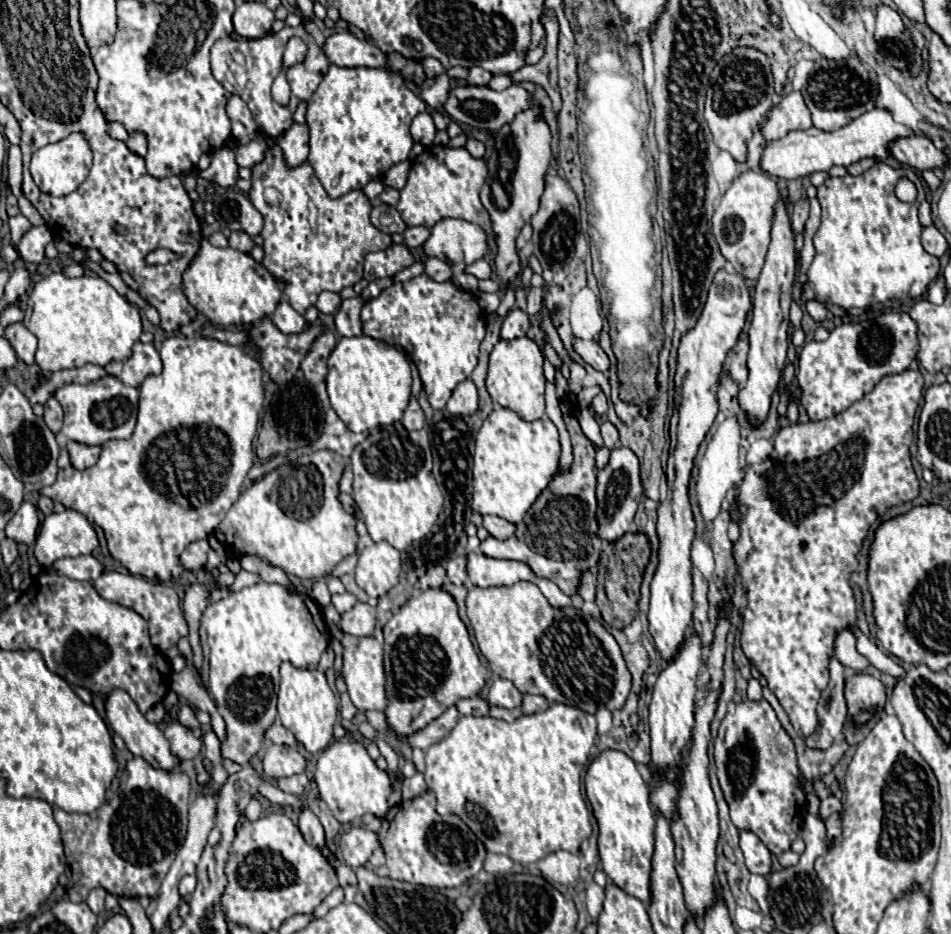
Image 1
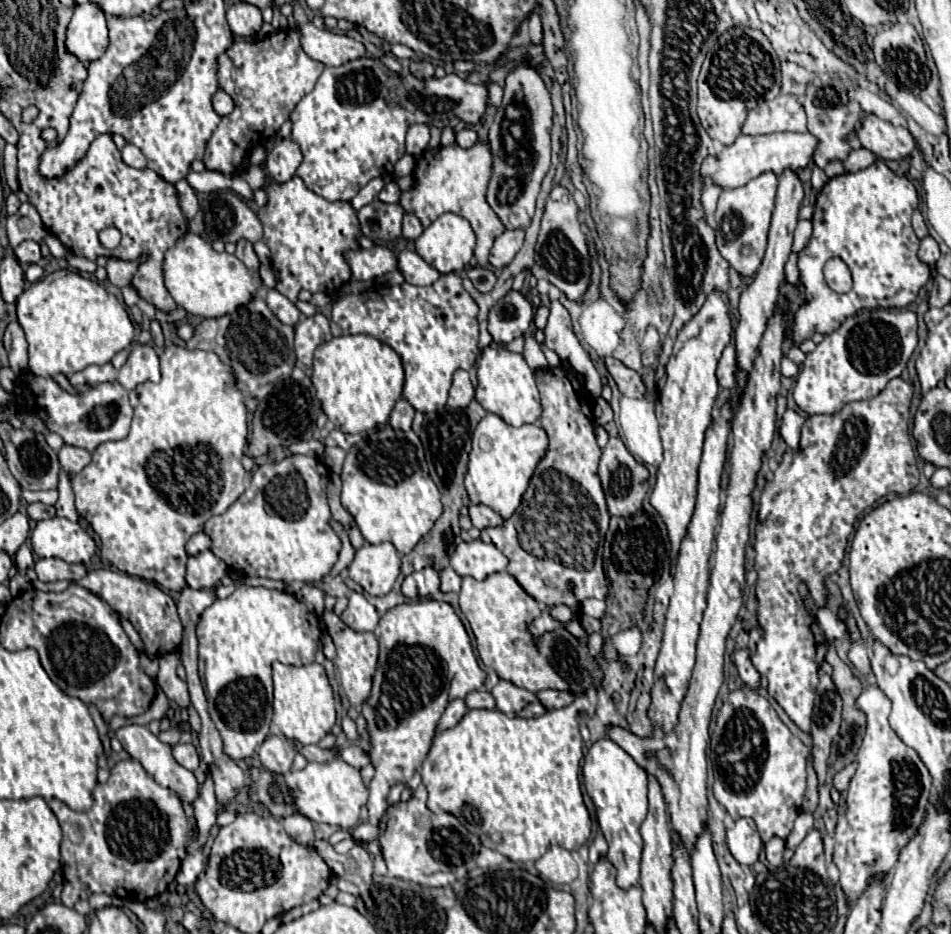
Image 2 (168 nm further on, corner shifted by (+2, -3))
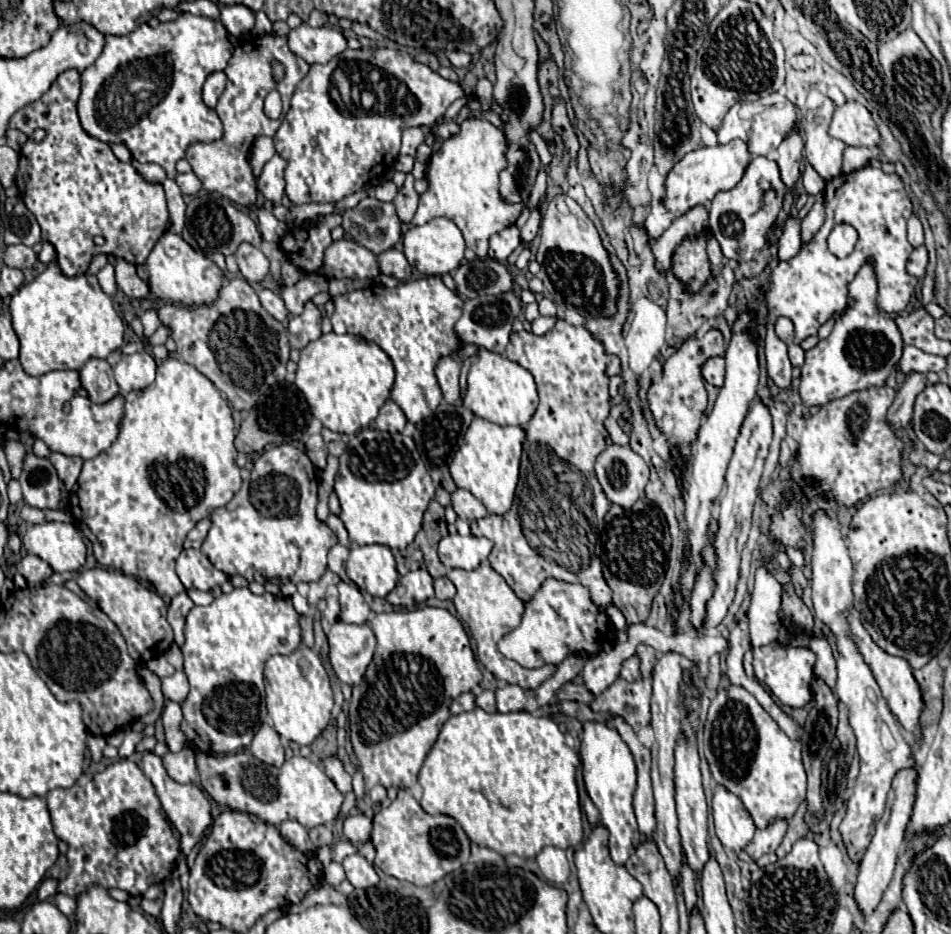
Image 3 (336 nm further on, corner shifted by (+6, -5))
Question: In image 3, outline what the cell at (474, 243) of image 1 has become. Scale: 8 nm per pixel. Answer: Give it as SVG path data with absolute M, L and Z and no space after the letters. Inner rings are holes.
M444 217L432 219L420 227L410 227L404 233L402 243L404 243L404 255L408 263L426 275L444 275L454 271L458 263L464 259L464 249L466 249L460 229L450 219L444 219Z

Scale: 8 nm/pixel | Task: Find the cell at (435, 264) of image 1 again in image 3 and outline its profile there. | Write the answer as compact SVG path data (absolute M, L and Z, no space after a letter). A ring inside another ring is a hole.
M390 249L390 251L376 255L376 261L378 261L380 273L384 273L384 275L392 275L400 281L406 281L412 275L412 267L408 265L404 253L398 249Z

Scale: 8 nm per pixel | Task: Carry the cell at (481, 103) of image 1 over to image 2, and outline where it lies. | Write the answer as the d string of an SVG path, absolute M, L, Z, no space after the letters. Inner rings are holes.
M358 59L348 61L340 67L326 67L314 87L312 93L308 93L292 111L292 139L300 145L304 161L298 167L298 177L302 177L310 191L324 197L326 201L350 201L370 179L392 175L394 165L398 159L406 153L404 137L410 125L414 123L446 123L454 119L462 119L466 125L476 125L486 117L488 109L488 87L486 85L474 85L458 75L446 75L442 79L416 79L412 75L398 77L396 73L390 73L390 69L380 59ZM368 73L374 77L374 87L366 91L366 83L362 85L362 75Z

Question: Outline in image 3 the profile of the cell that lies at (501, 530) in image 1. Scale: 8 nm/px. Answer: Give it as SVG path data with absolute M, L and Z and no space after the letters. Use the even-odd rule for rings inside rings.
M456 489L452 495L452 507L456 511L456 515L464 521L474 521L474 519L482 519L488 515L486 507L466 489Z

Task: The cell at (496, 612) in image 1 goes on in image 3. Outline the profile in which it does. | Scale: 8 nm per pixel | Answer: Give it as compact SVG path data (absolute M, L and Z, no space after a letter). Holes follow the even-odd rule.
M480 563L472 571L452 569L448 573L448 579L456 585L456 597L452 601L454 601L458 615L470 627L470 633L476 639L478 659L496 679L534 689L542 681L546 681L550 675L554 675L554 671L556 671L554 665L546 665L540 669L524 669L516 661L504 659L504 655L498 651L498 647L496 647L498 639L502 639L502 635L506 635L506 631L512 631L518 625L518 619L522 619L522 607L524 607L524 601L520 601L516 597L516 593L508 587L508 583L504 581L502 575L498 575L488 563Z

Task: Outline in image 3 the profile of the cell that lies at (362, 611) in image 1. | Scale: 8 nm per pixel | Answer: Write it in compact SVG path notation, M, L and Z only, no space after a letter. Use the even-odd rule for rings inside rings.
M340 581L338 591L340 591L340 605L342 605L340 619L346 621L346 623L366 623L370 607L364 601L358 587Z

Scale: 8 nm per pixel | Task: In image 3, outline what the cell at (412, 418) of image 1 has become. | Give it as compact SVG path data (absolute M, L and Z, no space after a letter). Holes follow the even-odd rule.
M388 399L382 407L380 407L380 413L376 417L376 425L380 431L390 431L390 433L396 433L396 431L402 431L404 425L406 425L406 417L402 413L402 409L392 401Z

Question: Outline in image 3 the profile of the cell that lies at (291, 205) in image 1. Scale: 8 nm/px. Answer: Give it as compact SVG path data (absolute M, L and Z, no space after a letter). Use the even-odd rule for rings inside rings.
M326 215L320 227L312 225L308 229L298 229L284 235L282 245L302 273L320 273L324 249L332 243L330 231L338 227L340 221L340 215Z

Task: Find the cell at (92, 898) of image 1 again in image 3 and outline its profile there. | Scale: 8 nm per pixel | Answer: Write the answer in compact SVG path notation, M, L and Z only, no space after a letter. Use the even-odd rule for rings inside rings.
M56 893L54 895L54 905L66 915L66 917L72 917L74 911L76 911L76 899L74 897L68 897L64 893Z

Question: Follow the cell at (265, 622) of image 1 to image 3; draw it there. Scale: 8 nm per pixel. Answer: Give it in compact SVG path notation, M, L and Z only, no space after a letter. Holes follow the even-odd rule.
M234 589L228 595L216 597L208 607L192 607L186 615L184 625L184 673L190 684L190 691L184 701L184 723L196 733L204 733L210 739L214 753L236 753L250 745L250 739L260 727L262 715L266 715L262 671L264 663L280 653L290 655L302 639L298 613L288 597L274 597L270 593L254 595L250 589Z

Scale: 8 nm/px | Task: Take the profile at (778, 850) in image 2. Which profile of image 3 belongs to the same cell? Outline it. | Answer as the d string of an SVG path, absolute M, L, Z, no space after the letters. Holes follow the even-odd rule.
M774 819L766 829L756 829L754 839L744 847L752 859L760 859L766 853L774 853L784 839L788 829L788 819Z

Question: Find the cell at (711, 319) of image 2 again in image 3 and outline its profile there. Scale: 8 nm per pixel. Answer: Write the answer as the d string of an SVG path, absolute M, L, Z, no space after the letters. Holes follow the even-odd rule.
M718 329L708 331L702 339L690 337L686 343L682 343L682 347L666 361L662 379L653 381L648 391L649 409L654 413L658 427L662 431L670 433L670 445L678 447L678 451L672 453L668 463L682 467L682 471L688 471L690 445L696 439L696 431L700 427L700 417L708 403L708 393L704 387L700 367L710 357L724 357L722 333Z

